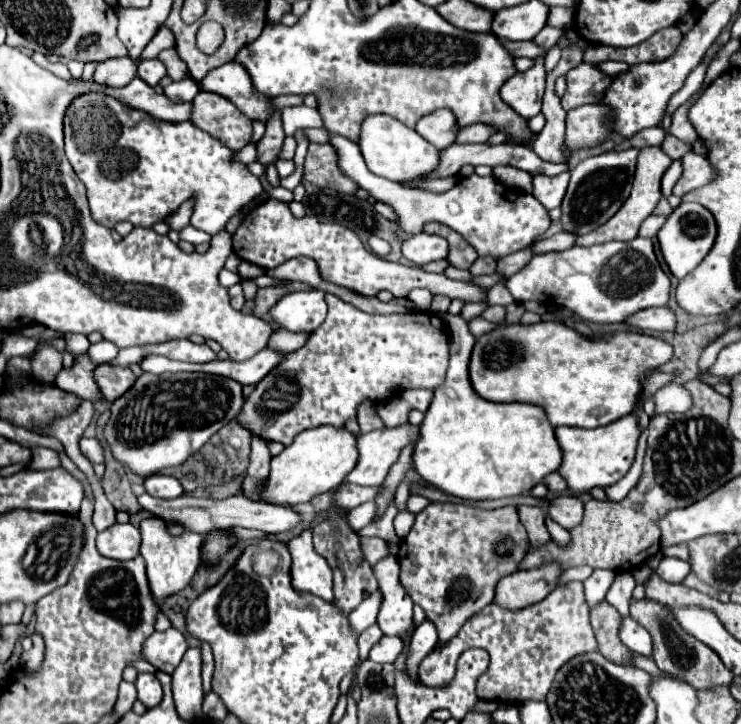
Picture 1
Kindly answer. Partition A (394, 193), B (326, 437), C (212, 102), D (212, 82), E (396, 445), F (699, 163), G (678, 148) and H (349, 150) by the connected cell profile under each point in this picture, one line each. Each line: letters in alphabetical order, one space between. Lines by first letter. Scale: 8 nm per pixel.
A H
B
C
D
E
F
G

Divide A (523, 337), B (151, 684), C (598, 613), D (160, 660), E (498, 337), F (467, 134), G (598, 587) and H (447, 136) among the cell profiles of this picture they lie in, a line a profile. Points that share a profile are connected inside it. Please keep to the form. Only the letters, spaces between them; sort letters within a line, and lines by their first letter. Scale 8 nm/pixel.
A E
B
C
D
F
G
H

